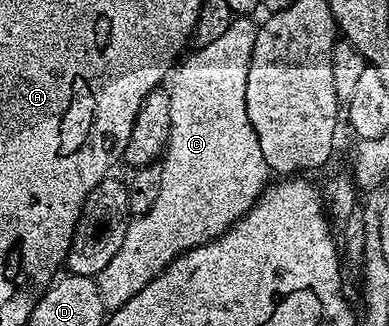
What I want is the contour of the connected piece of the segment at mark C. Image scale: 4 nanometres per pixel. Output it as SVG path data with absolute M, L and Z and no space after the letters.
M233 17L224 34L220 34L220 38L208 42L208 46L203 48L194 48L171 71L168 77L168 91L172 102L172 126L170 141L167 142L165 153L160 160L160 194L156 194L152 210L129 221L120 250L113 255L108 266L97 274L100 298L103 299L106 310L124 306L128 298L144 290L144 286L148 286L152 278L162 273L183 252L196 247L197 244L206 244L217 236L222 236L230 225L245 216L247 210L262 197L272 173L264 162L260 138L256 138L256 130L252 130L252 122L248 122L246 105L248 70L257 33L255 20Z

